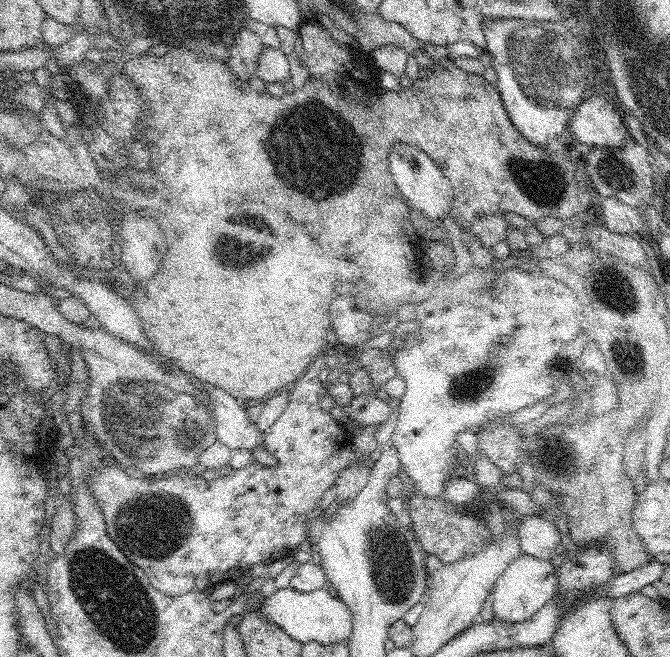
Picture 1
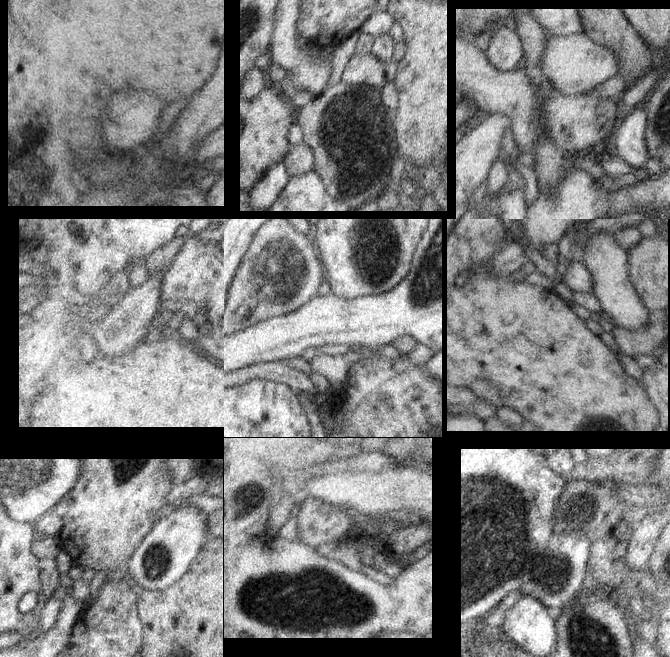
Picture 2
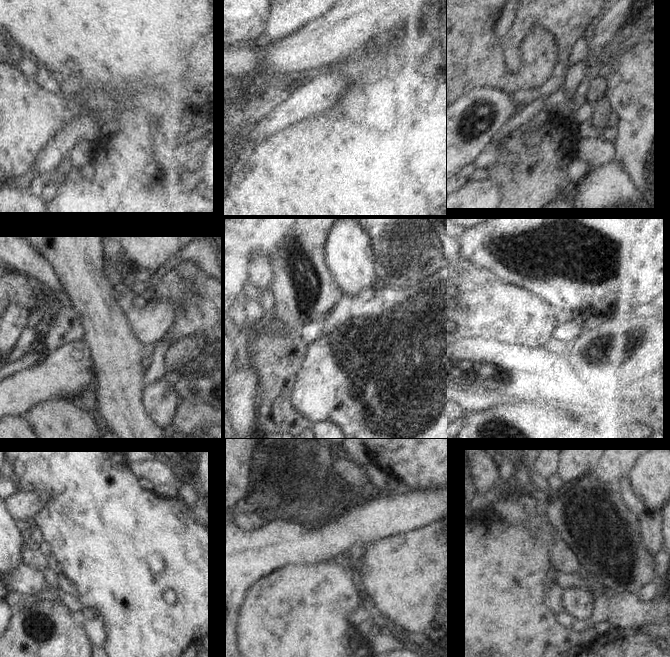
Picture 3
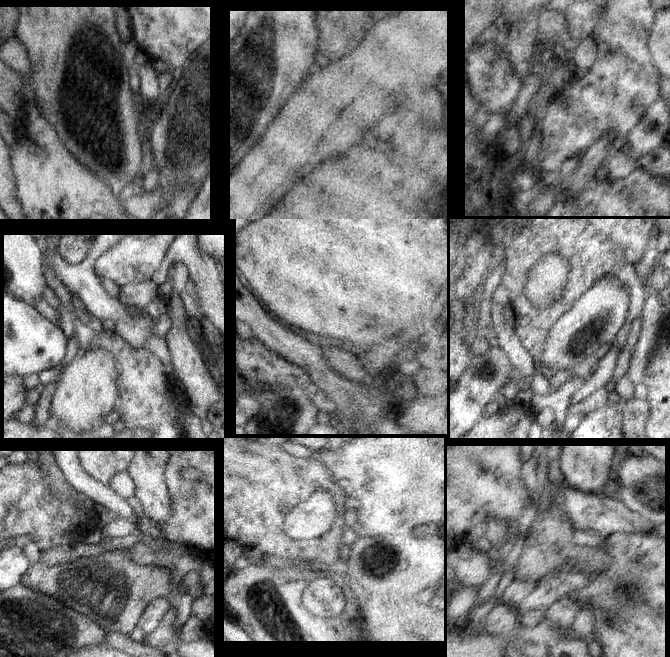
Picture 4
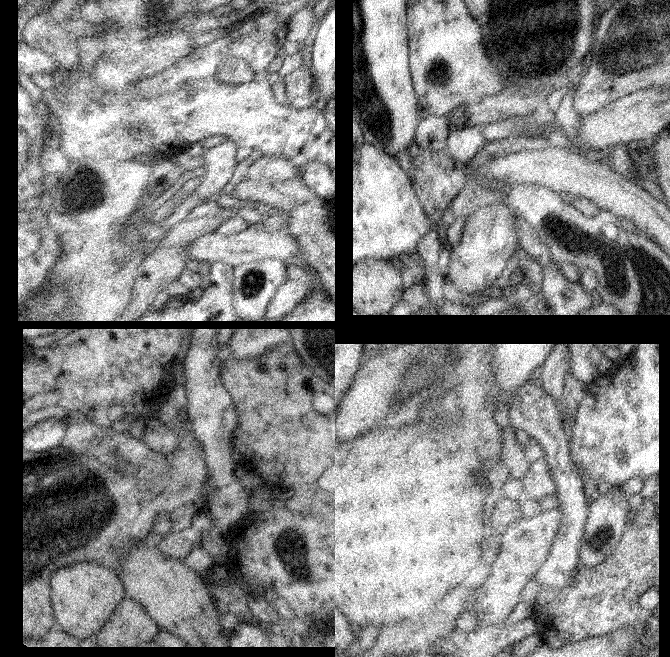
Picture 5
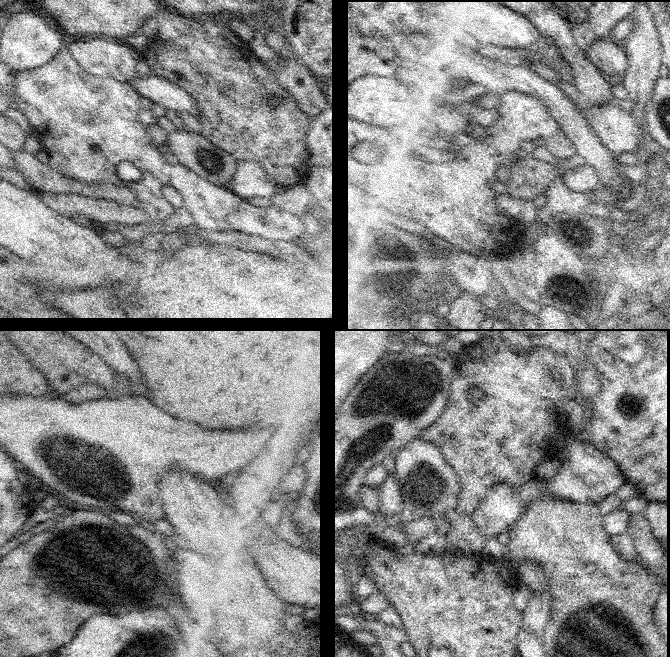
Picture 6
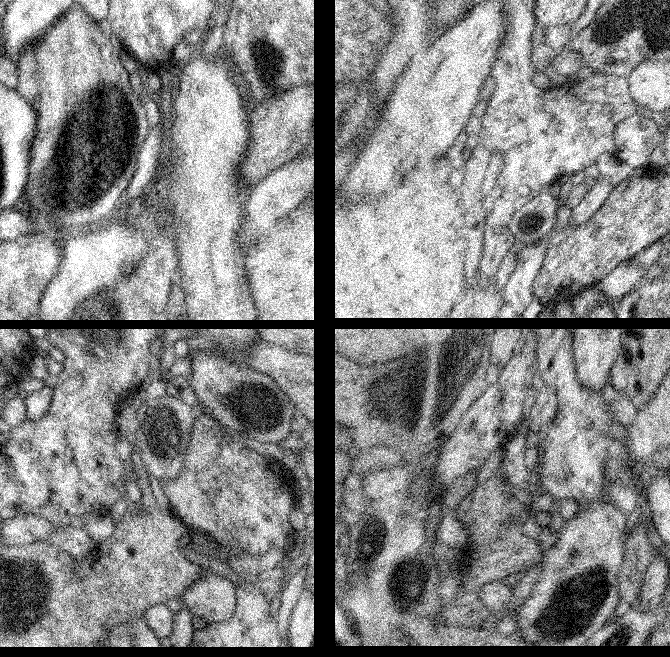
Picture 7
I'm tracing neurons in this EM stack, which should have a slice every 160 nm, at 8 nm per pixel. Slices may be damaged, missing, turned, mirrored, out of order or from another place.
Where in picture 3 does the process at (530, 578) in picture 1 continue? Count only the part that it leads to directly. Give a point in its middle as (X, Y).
(66, 373)

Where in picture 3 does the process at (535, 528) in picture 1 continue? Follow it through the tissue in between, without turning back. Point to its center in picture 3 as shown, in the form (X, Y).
(160, 401)

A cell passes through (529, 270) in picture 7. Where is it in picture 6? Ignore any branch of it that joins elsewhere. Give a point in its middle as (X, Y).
(250, 181)

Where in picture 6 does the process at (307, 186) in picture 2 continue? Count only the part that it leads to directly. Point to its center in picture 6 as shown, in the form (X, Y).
(29, 39)

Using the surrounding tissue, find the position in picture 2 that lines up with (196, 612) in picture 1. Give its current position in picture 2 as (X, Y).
(653, 369)

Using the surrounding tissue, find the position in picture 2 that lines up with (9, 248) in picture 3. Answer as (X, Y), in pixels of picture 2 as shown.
(628, 200)

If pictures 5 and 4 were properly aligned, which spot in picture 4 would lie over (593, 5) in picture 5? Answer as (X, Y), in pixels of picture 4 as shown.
(149, 107)

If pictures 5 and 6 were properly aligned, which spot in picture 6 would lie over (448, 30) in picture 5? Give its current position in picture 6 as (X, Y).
(105, 648)

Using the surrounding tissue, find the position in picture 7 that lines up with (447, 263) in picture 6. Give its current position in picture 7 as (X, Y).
(417, 446)

